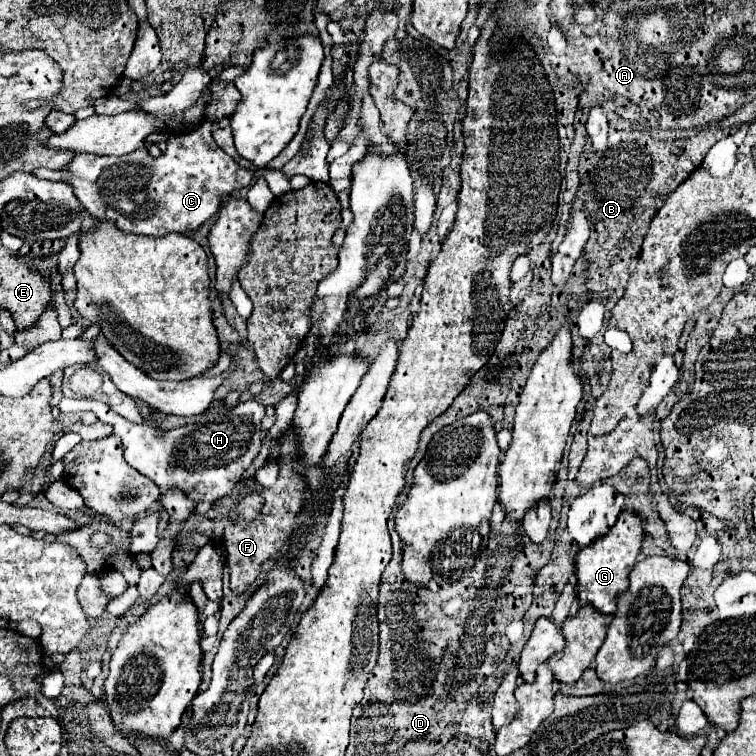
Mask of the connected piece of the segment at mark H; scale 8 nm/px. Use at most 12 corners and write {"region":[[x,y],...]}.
{"region":[[97,400],[129,466],[161,494],[229,496],[261,450],[255,400],[157,432]]}

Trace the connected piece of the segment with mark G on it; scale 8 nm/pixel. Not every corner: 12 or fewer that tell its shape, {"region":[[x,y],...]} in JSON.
{"region":[[643,522],[615,526],[575,558],[579,606],[613,614],[637,562]]}

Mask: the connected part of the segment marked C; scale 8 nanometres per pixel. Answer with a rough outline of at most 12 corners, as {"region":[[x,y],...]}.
{"region":[[211,122],[159,158],[75,154],[93,218],[145,236],[197,230],[255,176]]}

